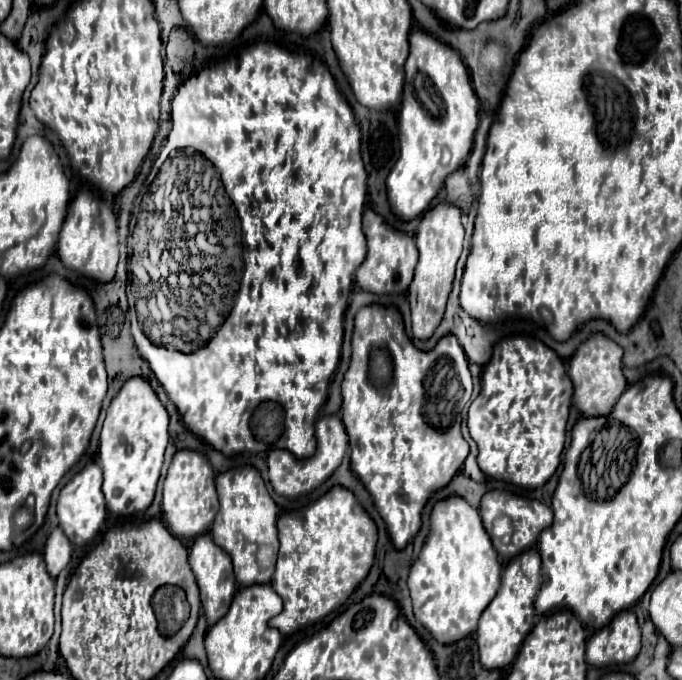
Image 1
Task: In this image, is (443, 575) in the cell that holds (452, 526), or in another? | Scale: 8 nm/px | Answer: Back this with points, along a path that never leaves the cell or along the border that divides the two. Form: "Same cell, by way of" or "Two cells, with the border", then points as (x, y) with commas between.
Same cell, by way of (462, 551), (448, 581), (443, 576)

